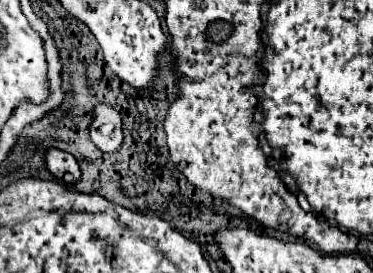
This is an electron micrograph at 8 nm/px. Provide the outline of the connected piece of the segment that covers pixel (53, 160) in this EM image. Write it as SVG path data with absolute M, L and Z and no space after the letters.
M48 149L46 155L46 169L58 177L58 179L66 179L66 175L70 175L70 183L76 183L80 179L80 167L78 167L78 161L62 151L62 149Z

